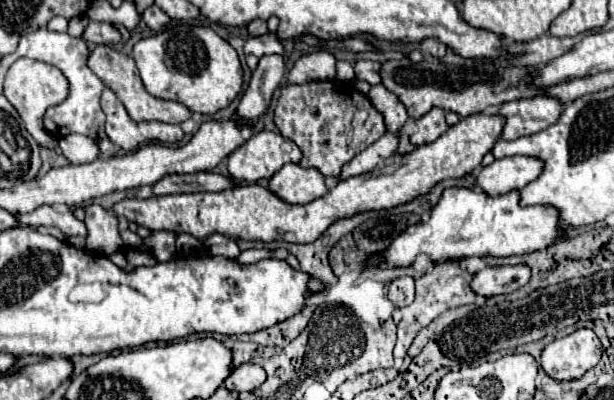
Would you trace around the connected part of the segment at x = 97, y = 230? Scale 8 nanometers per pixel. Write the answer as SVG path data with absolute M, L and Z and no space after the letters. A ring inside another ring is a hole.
M90 204L84 210L84 224L88 228L86 250L92 254L114 254L122 250L124 242L118 234L118 218L98 204Z

